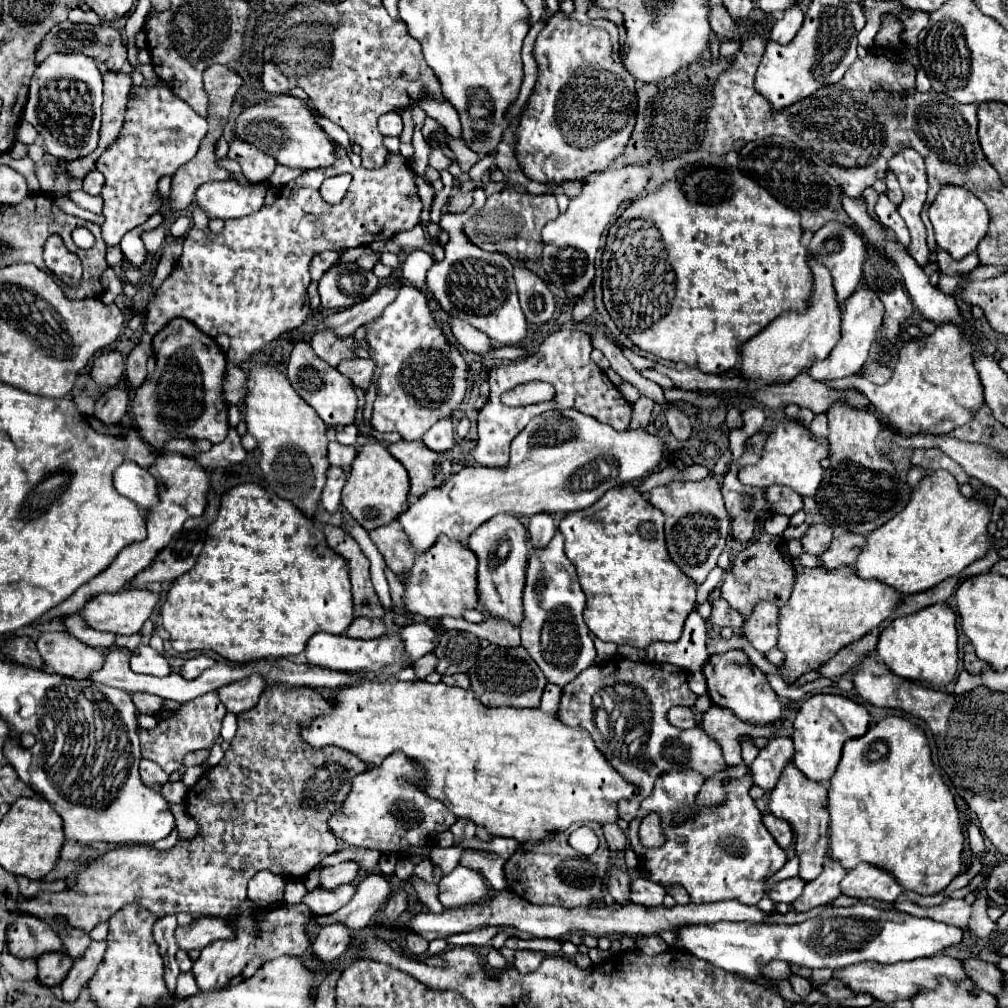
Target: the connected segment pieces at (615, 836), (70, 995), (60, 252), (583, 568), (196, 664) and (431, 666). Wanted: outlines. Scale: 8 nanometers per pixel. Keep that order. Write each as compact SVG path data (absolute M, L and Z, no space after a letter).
M617 824L603 826L603 834L605 834L607 846L609 846L611 852L623 852L627 848L627 836Z
M101 940L101 942L91 942L91 946L87 948L87 952L83 954L83 958L75 960L71 972L67 974L67 978L63 980L61 984L61 990L63 990L63 1000L75 1000L81 992L81 988L93 978L99 962L103 960L103 954L105 954L105 948L107 948L107 942Z
M53 234L45 242L45 264L47 268L67 286L77 286L83 276L79 256L69 252L59 234Z
M633 486L609 490L601 500L601 508L593 506L591 514L569 512L559 516L559 532L565 536L565 554L577 568L581 588L587 596L583 616L589 630L603 642L631 644L635 648L647 648L655 640L675 642L681 636L685 618L695 606L697 586L669 560L663 538L663 514Z
M201 654L201 656L195 656L195 658L191 658L191 660L187 660L185 662L185 666L181 668L181 676L183 678L187 678L187 680L193 680L193 678L197 678L203 670L207 670L207 668L211 668L215 664L215 660L211 658L211 656L205 656L205 654Z
M427 654L419 662L413 664L413 670L415 670L415 676L423 680L427 674L431 674L435 670L435 666L437 666L437 656L435 654Z

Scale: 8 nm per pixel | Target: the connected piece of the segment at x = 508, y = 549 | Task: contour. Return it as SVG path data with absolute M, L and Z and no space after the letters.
M499 514L487 520L483 526L479 526L479 530L471 534L467 544L479 558L477 576L481 606L497 618L503 618L511 624L519 624L523 618L521 594L525 586L525 566L529 558L525 526L513 514Z

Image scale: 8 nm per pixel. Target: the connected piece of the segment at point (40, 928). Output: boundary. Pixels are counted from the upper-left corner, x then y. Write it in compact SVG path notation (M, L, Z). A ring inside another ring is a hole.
M13 914L13 922L7 928L9 954L15 958L39 958L59 950L63 950L63 942L47 922L31 914Z

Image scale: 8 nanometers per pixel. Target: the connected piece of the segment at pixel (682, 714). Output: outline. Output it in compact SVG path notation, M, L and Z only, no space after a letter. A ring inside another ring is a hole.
M681 706L671 708L671 710L669 710L669 714L667 714L667 718L669 718L669 722L671 722L673 726L677 726L677 728L681 728L681 730L697 726L695 714L693 714L693 710L691 710L691 708L681 708Z

